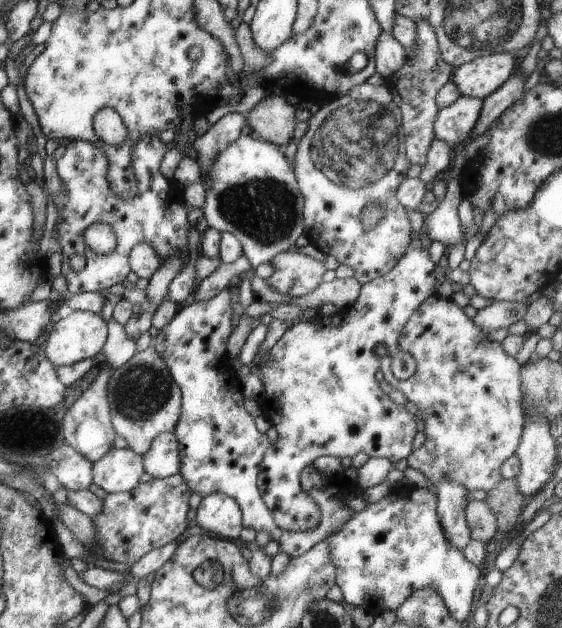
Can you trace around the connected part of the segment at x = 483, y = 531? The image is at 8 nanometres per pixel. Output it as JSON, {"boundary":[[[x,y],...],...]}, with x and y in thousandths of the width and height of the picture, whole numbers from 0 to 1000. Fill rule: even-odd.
{"boundary":[[[840,796],[829,806],[829,831],[836,839],[840,858],[858,860],[863,866],[879,860],[886,849],[884,825],[861,796]]]}

